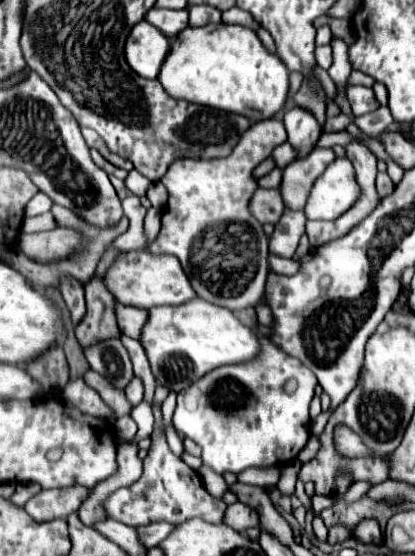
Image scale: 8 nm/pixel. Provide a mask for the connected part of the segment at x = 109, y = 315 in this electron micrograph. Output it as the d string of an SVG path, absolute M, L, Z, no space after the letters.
M92 278L86 286L86 318L76 326L76 338L82 348L94 346L108 338L120 338L114 318L114 296L106 290L102 278Z

